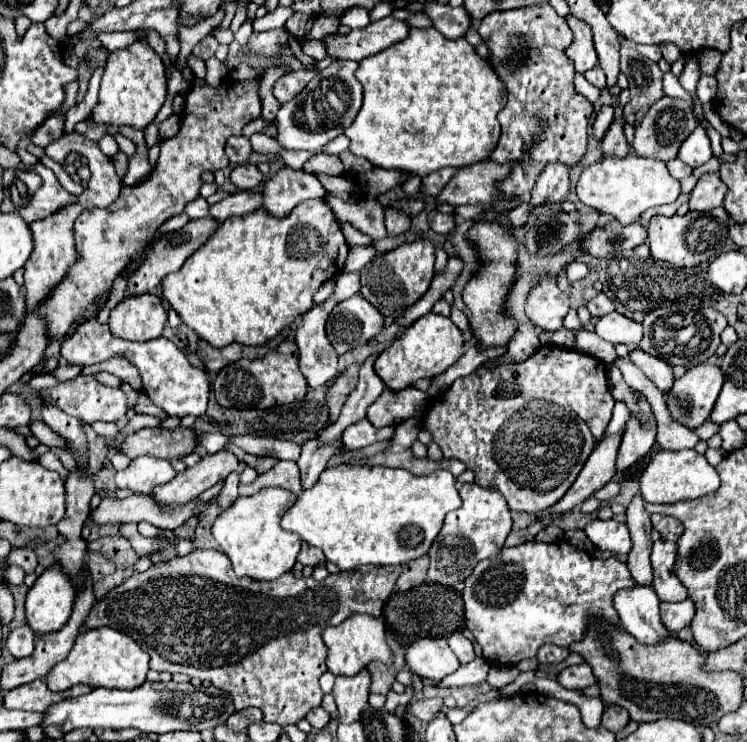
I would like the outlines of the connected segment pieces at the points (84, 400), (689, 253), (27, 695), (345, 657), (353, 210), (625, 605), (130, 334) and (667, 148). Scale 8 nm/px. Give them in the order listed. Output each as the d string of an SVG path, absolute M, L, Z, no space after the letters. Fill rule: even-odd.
M76 376L72 380L60 382L54 388L48 390L40 390L40 396L44 400L54 400L54 404L58 404L58 408L62 408L66 414L70 416L78 416L80 420L84 420L84 424L92 424L92 422L114 422L122 424L122 429L129 422L126 415L128 412L128 402L126 402L126 394L122 392L122 388L110 388L100 384L94 376Z
M712 208L708 212L688 212L686 216L652 216L648 224L648 244L650 244L650 254L656 260L668 262L672 266L698 266L702 262L708 262L716 258L728 240L728 228L730 228L730 216L726 210Z
M32 680L18 688L12 688L4 694L4 708L8 710L28 710L28 712L44 712L50 704L66 698L76 698L90 692L90 686L74 686L66 692L48 690L44 680Z
M352 614L350 618L346 618L346 622L326 628L322 638L328 648L326 666L336 676L338 674L352 676L354 672L360 672L364 666L368 666L372 660L380 660L386 666L394 664L394 654L386 644L386 626L384 626L382 618L372 618L366 614Z
M328 196L328 202L340 222L350 222L354 228L368 234L374 242L388 236L384 226L384 208L376 198L346 204L340 198Z
M652 586L622 588L614 594L614 608L622 628L642 644L654 644L670 636L660 622L658 604L660 600Z
M156 294L128 296L110 312L110 332L124 340L146 342L162 336L166 308Z
M662 96L654 106L650 106L650 110L646 112L644 120L640 122L640 126L636 126L636 138L632 144L632 150L636 154L648 156L648 158L656 158L662 162L668 162L672 158L676 158L676 152L682 144L682 140L686 140L686 136L690 136L690 132L696 128L696 120L692 114L692 108L686 100L682 98L670 98L670 96Z

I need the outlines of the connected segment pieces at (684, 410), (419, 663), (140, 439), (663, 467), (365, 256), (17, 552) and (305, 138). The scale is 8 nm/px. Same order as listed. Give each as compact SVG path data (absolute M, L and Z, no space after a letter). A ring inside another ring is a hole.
M702 362L688 368L684 376L674 380L666 402L674 420L688 428L698 428L710 418L714 402L722 390L724 376L720 366Z
M418 638L406 648L404 658L414 674L426 676L434 682L440 682L460 666L446 638Z
M176 426L172 430L166 428L142 428L134 434L128 434L126 440L116 448L116 452L126 454L128 458L138 456L154 456L154 458L182 458L196 448L198 440L190 428Z
M660 450L652 454L646 470L640 476L640 494L652 504L672 504L678 500L700 498L716 492L718 486L718 472L696 450Z
M356 246L350 248L346 264L344 264L344 272L358 272L366 262L370 262L376 254L374 247Z
M13 548L5 558L8 565L20 566L26 574L33 573L38 565L35 552L26 548Z
M334 60L328 68L316 72L308 86L294 96L290 102L282 104L276 116L278 122L278 144L288 150L310 150L320 152L332 138L340 136L356 118L362 106L362 86L354 76L358 62Z

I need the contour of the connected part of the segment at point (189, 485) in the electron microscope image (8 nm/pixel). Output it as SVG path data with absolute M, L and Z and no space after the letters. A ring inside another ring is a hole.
M228 450L204 454L196 466L186 468L184 472L176 474L170 482L158 486L152 496L160 504L166 504L166 508L174 508L178 504L184 504L186 500L200 496L214 484L226 480L226 476L238 468L238 462L238 456Z

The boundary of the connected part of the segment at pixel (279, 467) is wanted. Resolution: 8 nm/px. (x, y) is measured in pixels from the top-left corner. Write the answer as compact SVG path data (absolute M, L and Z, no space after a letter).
M278 462L274 468L270 468L266 474L260 474L256 478L256 482L244 486L240 484L238 488L238 496L250 496L254 494L256 490L262 490L264 486L282 486L282 488L288 488L290 492L294 494L300 494L302 488L300 488L300 476L298 476L298 466L296 462Z

